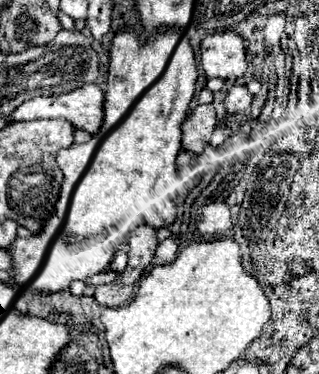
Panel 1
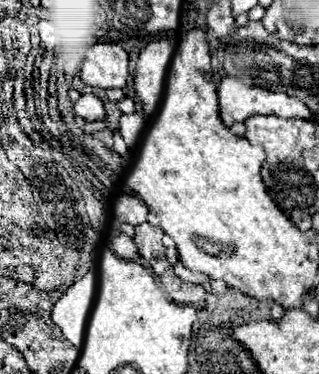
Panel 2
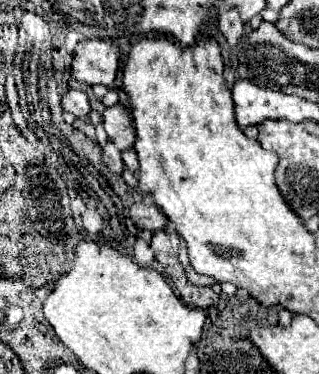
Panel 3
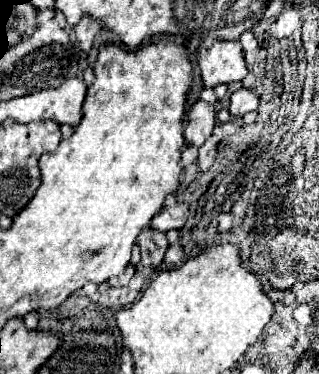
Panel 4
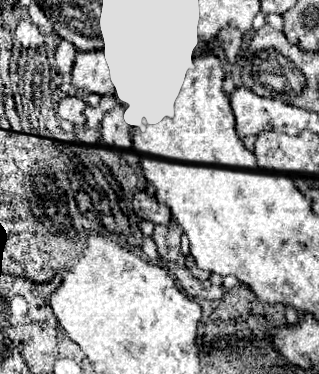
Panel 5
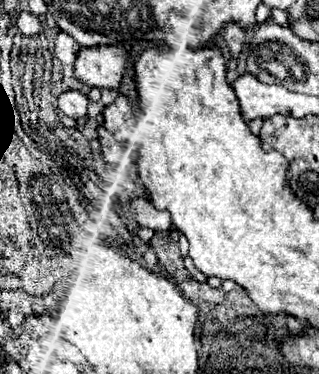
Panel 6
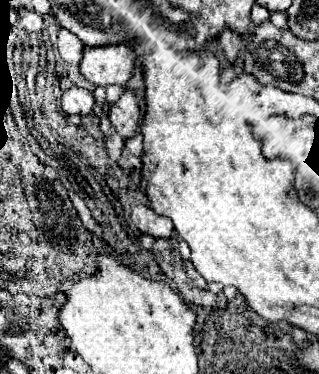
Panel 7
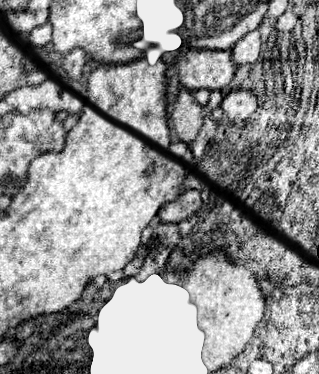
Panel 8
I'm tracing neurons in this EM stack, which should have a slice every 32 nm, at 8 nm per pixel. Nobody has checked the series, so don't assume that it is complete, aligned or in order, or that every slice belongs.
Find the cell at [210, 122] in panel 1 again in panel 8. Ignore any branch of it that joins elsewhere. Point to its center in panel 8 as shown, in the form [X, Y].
[188, 116]

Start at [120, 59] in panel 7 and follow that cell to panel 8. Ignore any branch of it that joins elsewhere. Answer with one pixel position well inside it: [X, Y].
[213, 69]

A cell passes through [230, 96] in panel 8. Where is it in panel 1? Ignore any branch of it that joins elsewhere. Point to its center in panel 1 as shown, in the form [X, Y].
[239, 98]

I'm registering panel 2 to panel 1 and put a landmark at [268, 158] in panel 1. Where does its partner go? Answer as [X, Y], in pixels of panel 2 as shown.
[49, 160]

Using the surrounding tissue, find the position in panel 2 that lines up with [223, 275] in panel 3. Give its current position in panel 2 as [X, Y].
[213, 272]

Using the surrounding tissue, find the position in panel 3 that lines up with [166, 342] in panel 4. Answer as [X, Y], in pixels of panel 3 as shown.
[152, 342]

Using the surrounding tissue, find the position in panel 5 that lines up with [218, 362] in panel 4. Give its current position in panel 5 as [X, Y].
[102, 356]

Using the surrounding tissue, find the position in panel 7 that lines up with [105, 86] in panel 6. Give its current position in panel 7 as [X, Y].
[109, 85]

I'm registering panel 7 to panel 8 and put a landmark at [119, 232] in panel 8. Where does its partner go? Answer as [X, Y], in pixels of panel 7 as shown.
[210, 245]

